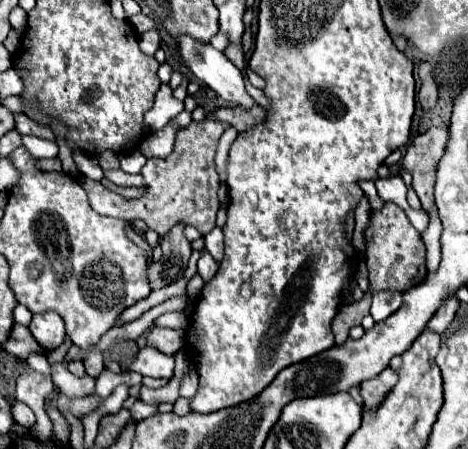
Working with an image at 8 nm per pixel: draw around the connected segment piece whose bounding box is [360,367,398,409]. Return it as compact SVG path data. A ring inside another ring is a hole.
M388 367L378 377L370 379L370 381L364 381L360 385L360 395L364 399L364 409L374 409L376 405L380 405L380 401L384 401L384 397L392 389L392 385L396 385L396 379L398 379L398 371Z

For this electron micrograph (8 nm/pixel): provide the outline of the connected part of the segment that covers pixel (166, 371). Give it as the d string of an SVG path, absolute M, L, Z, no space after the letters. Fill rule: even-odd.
M144 347L136 355L136 359L128 365L128 371L136 371L148 377L164 377L170 379L174 371L174 359L156 351L154 347Z

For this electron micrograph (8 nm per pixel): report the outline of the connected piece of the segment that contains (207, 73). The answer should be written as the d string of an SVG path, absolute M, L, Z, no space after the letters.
M184 35L180 39L180 55L192 73L210 89L214 89L222 99L232 101L244 111L254 105L254 99L244 89L244 79L238 67L228 61L224 53L216 51L212 45L194 41L192 37Z

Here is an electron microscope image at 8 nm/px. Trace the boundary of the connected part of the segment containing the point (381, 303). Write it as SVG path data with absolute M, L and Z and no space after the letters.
M392 289L376 291L376 293L372 295L370 315L374 317L374 321L384 321L384 319L390 317L394 311L398 311L400 305L402 305L402 293L400 293L400 291L392 291Z

